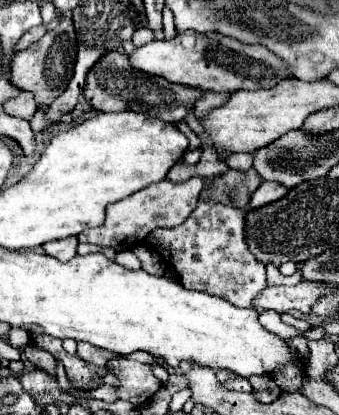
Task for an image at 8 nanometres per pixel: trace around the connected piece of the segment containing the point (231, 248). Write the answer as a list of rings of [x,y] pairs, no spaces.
[[[200,200],[184,224],[176,228],[156,228],[148,234],[146,242],[174,268],[182,286],[220,296],[238,308],[250,308],[254,296],[266,288],[266,270],[246,246],[244,214],[244,210]]]

